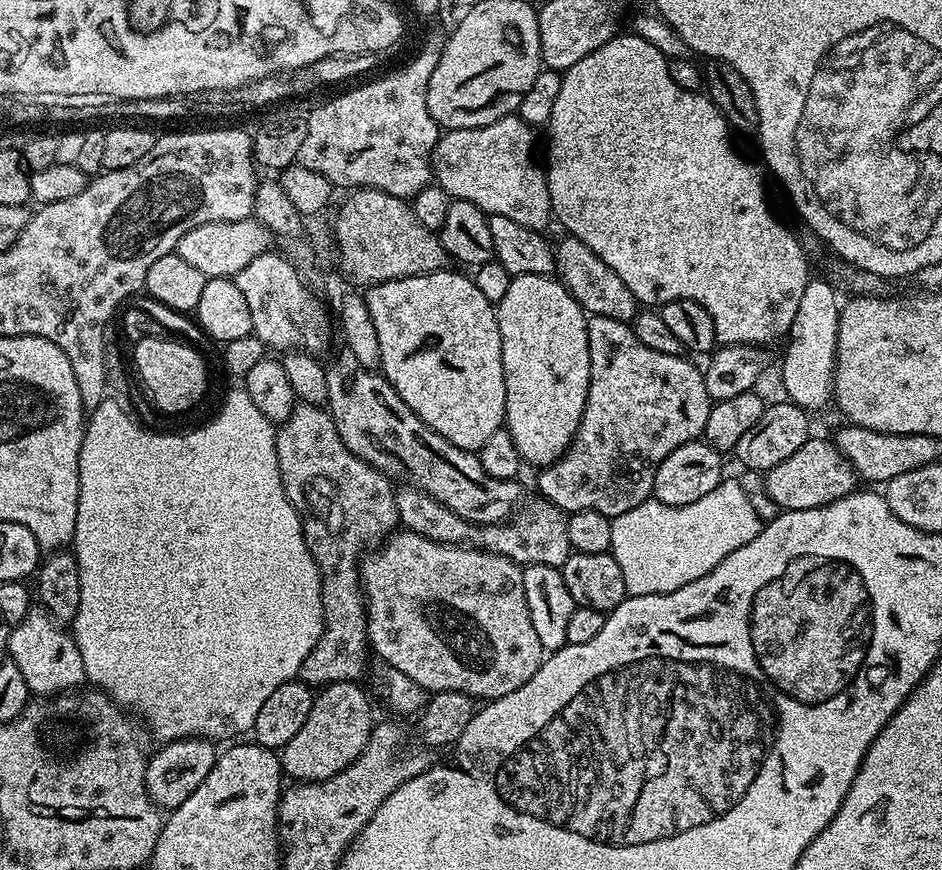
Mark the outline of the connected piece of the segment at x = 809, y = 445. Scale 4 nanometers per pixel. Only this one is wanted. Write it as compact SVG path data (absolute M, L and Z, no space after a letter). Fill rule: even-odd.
M809 438L805 444L798 446L786 462L778 462L763 477L762 484L766 493L776 504L777 509L793 512L794 510L810 510L833 504L843 496L857 491L858 475L852 469L852 463L837 450L831 439L816 440Z

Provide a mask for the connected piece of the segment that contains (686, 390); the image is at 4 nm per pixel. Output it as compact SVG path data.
M588 316L588 345L590 346L590 382L588 397L580 425L568 449L539 473L539 495L571 514L578 510L598 510L609 518L634 510L652 496L654 474L658 466L678 446L701 439L706 418L710 418L713 400L708 397L704 373L683 355L662 354L650 350L646 342L636 337L627 323L614 318Z

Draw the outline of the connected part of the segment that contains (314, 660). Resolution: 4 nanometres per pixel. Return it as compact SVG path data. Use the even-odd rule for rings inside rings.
M297 403L293 407L291 414L276 428L276 453L286 498L290 498L300 515L304 541L314 562L320 567L322 582L324 632L306 662L302 662L299 679L309 686L359 681L359 676L368 664L368 656L370 657L368 614L364 607L359 563L366 550L391 536L400 524L393 481L349 450L334 426L331 412L327 407L318 404Z

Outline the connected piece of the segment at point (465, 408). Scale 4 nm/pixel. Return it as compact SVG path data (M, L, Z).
M441 270L439 272L427 272L421 276L403 276L401 280L386 280L381 284L373 284L367 289L366 303L370 312L370 318L374 322L374 330L378 332L378 346L380 347L380 368L382 374L394 386L394 390L414 410L426 426L430 426L436 435L446 438L454 446L464 448L467 452L476 452L499 428L505 427L506 421L506 378L502 366L502 338L498 330L498 318L496 309L492 303L485 298L482 290L478 290L475 279L471 275L463 276L460 272L453 270Z

